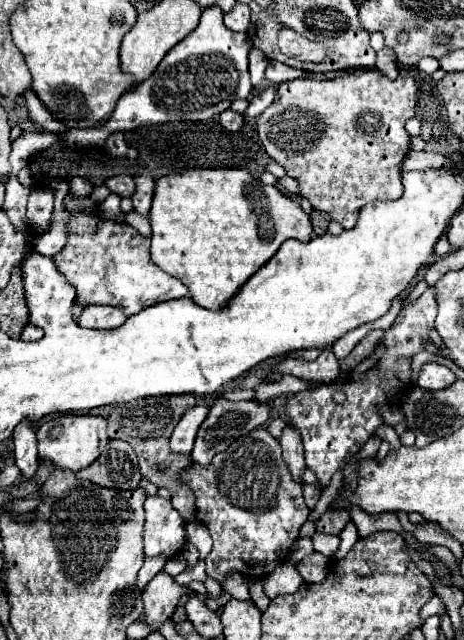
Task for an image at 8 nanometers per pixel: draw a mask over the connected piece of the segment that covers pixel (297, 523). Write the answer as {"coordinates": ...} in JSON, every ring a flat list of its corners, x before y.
{"coordinates":[[262,427,234,441,226,451,218,453,210,465,202,467,198,463,192,463,180,479,192,487,196,495,198,519,208,527,214,539,214,547,204,563,208,577,216,579,218,583,232,573,240,573,244,577,266,577,268,573,272,573,286,559,292,543,298,539,302,523,310,513,302,497,302,483,296,483,286,469,280,453,280,443]]}

